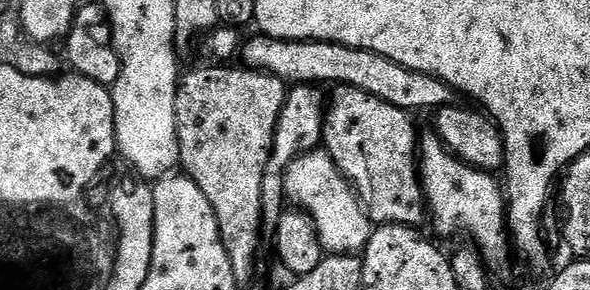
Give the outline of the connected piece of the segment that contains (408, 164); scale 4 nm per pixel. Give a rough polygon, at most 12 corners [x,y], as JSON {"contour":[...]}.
{"contour":[[332,91],[324,152],[374,224],[421,226],[412,116]]}

